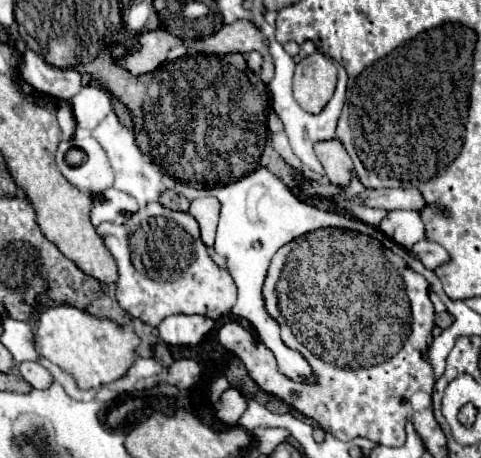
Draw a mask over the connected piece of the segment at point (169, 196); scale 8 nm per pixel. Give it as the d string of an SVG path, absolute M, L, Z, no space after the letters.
M164 191L160 195L160 203L168 209L174 209L174 211L186 211L188 209L188 199L176 191Z

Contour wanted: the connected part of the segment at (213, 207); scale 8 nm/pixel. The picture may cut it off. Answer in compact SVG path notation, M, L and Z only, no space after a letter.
M198 197L198 199L190 201L188 211L196 217L196 221L200 225L204 245L208 249L212 249L216 225L218 225L218 217L220 217L220 201L216 197Z

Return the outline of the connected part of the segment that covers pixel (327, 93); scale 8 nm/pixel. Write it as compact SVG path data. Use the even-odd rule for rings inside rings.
M316 51L296 65L294 99L308 113L320 113L336 87L336 67L330 57Z

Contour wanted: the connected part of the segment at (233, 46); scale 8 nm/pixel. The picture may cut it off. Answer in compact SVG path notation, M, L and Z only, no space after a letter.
M236 21L232 25L224 25L212 37L200 41L184 41L184 45L192 47L198 53L208 55L230 55L230 53L250 53L258 51L264 57L264 63L272 63L268 53L266 35L252 21Z

